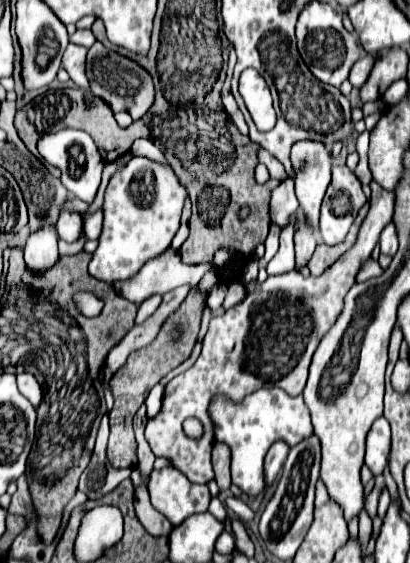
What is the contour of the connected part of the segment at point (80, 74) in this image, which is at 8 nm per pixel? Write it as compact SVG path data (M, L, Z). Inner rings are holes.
M69 44L67 50L65 50L65 54L63 54L63 62L61 62L61 66L67 70L67 74L71 76L71 80L73 80L79 88L91 92L91 90L87 88L85 56L87 56L87 48L77 46L77 44Z

